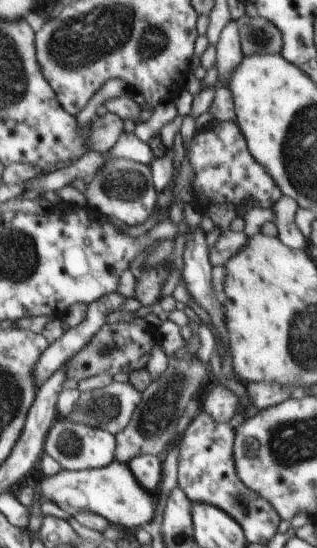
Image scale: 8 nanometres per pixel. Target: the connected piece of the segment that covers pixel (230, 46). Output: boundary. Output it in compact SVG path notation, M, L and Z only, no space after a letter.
M231 19L221 32L220 40L216 46L217 55L215 68L217 70L218 84L226 84L231 73L244 58L241 49L240 33L237 22Z

